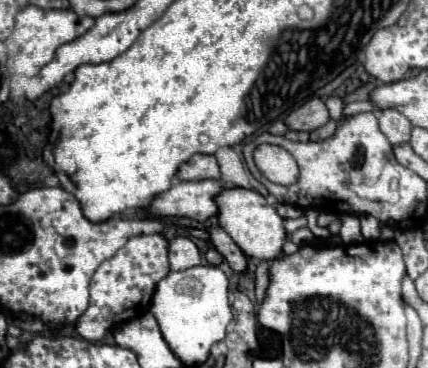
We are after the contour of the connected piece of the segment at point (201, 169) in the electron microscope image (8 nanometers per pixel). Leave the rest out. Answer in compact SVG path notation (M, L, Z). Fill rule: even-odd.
M194 155L178 167L180 181L204 181L206 177L220 179L220 169L212 155Z

